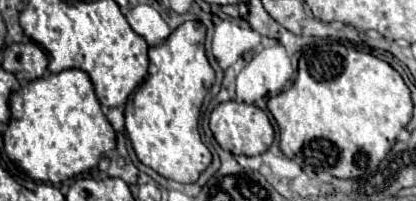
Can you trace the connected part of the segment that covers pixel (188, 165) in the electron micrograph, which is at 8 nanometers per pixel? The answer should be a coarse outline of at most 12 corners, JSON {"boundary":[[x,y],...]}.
{"boundary":[[205,25],[149,47],[125,103],[139,161],[193,183],[211,165],[197,129],[215,81]]}

